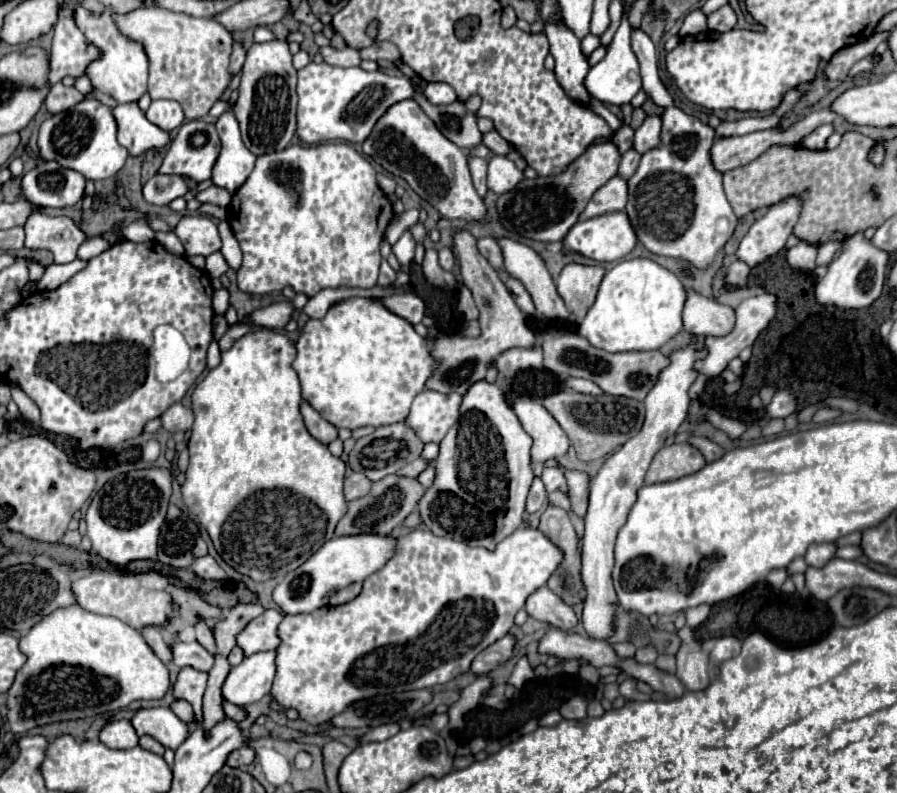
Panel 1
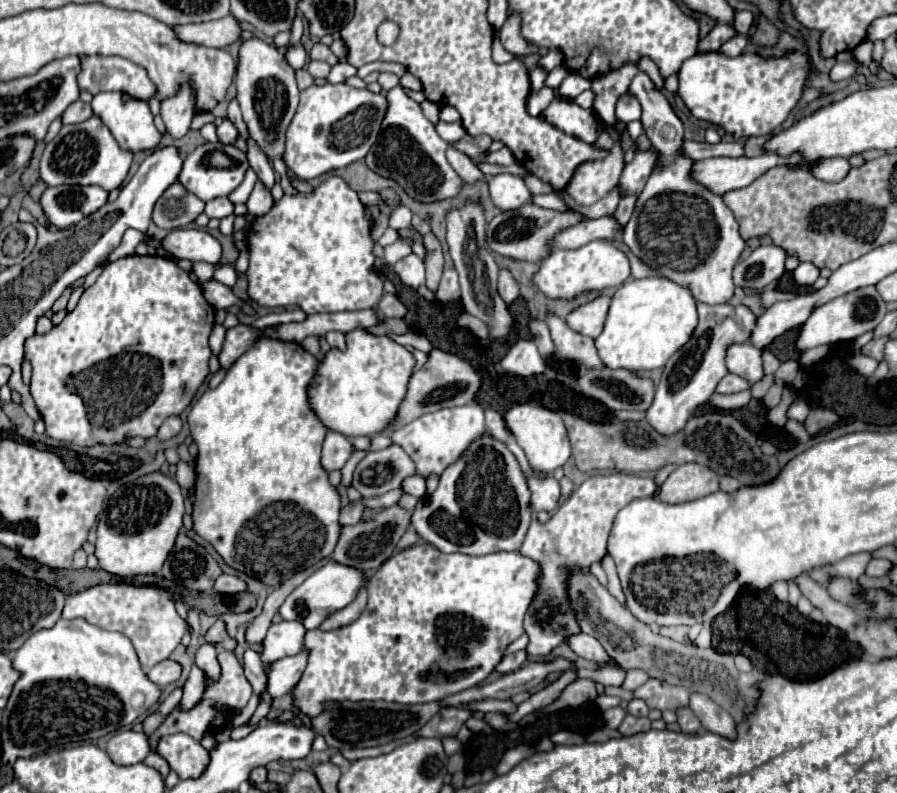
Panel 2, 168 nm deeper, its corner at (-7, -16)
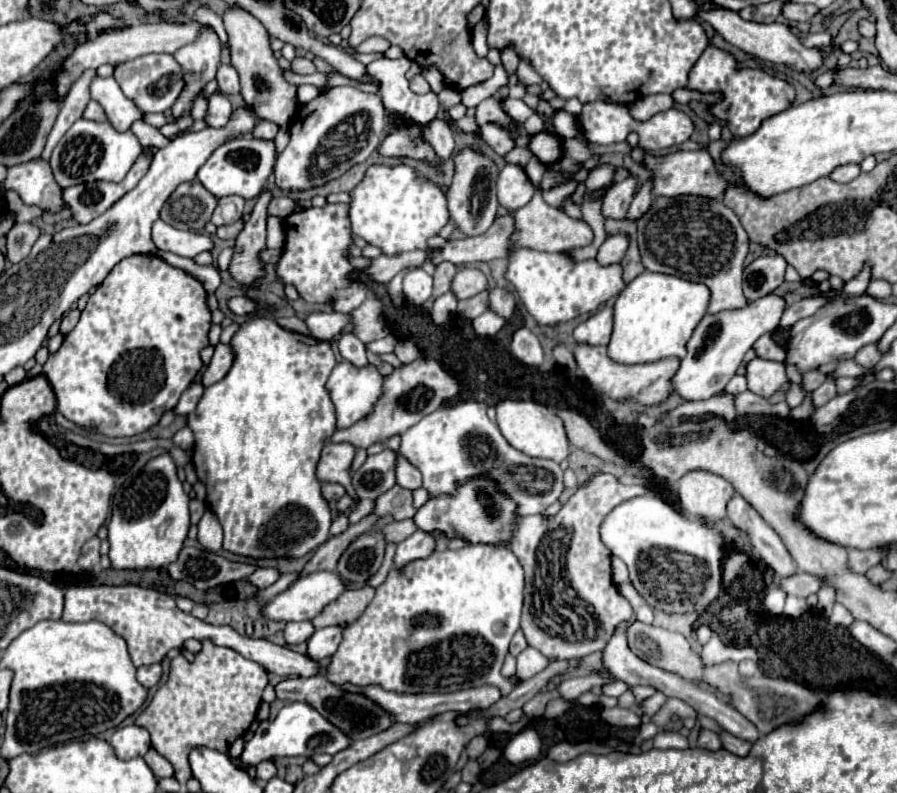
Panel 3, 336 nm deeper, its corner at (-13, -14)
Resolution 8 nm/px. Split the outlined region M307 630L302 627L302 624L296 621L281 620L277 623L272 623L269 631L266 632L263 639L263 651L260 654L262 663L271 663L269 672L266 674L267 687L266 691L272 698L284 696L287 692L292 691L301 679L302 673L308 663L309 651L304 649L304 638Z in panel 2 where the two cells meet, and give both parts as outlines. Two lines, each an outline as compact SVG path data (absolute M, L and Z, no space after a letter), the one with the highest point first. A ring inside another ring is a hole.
M281 620L272 623L263 639L263 651L260 654L262 663L272 663L294 656L304 650L304 638L307 630L296 621Z
M304 649L294 656L286 656L271 663L269 672L266 674L266 691L273 699L284 696L294 689L305 670L309 654L310 652Z

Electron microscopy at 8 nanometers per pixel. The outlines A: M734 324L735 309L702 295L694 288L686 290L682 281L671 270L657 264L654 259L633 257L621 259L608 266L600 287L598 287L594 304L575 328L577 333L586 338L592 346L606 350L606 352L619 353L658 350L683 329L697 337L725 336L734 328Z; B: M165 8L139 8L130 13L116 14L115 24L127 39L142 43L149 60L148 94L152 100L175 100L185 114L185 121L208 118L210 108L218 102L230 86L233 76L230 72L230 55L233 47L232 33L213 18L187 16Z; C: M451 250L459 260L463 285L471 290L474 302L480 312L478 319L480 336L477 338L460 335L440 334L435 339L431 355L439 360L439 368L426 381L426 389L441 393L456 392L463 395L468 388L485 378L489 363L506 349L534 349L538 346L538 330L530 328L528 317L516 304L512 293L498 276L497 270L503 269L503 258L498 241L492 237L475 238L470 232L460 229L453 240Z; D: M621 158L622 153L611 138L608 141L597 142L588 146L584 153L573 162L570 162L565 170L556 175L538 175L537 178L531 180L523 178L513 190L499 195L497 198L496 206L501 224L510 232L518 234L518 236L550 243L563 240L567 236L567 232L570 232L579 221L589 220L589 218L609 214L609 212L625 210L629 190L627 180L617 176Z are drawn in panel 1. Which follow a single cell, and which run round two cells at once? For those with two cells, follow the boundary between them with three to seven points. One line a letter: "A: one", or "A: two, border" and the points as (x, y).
A: two, border (686, 290), (682, 308), (683, 328)
B: one
C: two, border (477, 238), (477, 249), (496, 271)
D: two, border (616, 175), (610, 177), (591, 196), (581, 212), (579, 220)

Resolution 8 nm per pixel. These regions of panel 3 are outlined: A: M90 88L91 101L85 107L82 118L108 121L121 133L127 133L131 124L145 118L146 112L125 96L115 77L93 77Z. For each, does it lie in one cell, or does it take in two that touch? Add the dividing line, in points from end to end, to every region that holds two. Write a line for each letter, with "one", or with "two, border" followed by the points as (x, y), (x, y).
A: two, border (91, 99), (98, 103), (108, 120)

